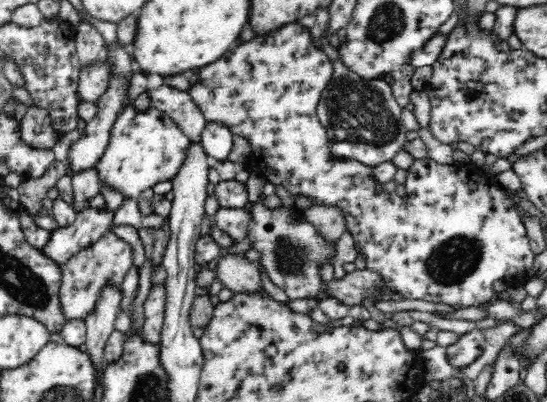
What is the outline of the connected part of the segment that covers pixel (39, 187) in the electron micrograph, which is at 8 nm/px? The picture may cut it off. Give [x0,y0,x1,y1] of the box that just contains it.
[17,160,66,213]

